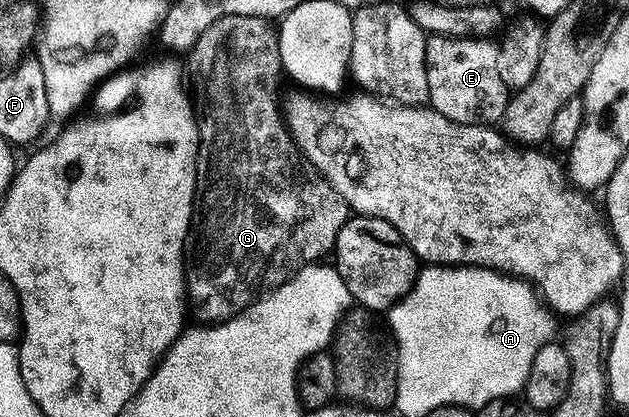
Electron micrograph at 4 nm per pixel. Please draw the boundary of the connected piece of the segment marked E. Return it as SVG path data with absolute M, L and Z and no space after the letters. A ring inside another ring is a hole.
M427 37L425 63L429 79L430 108L458 125L490 125L502 122L509 90L501 83L497 67L499 50L490 40L477 37Z

